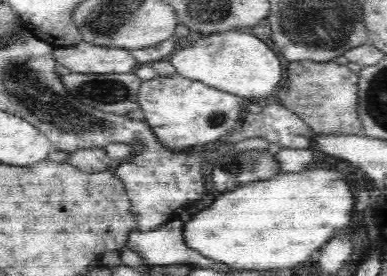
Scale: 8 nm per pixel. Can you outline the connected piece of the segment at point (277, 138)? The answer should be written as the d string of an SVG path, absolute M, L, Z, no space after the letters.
M279 102L262 107L257 114L244 110L242 122L229 135L233 144L250 137L262 137L270 143L278 143L281 148L312 148L308 138L304 138L312 129L295 111Z

